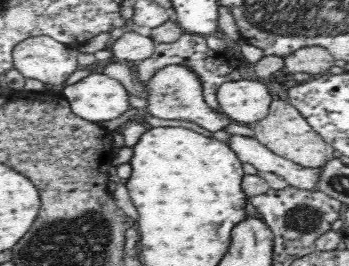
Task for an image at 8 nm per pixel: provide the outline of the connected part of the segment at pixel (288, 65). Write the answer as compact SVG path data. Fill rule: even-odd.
M304 46L284 58L285 68L292 73L325 74L333 65L333 56L323 46Z

